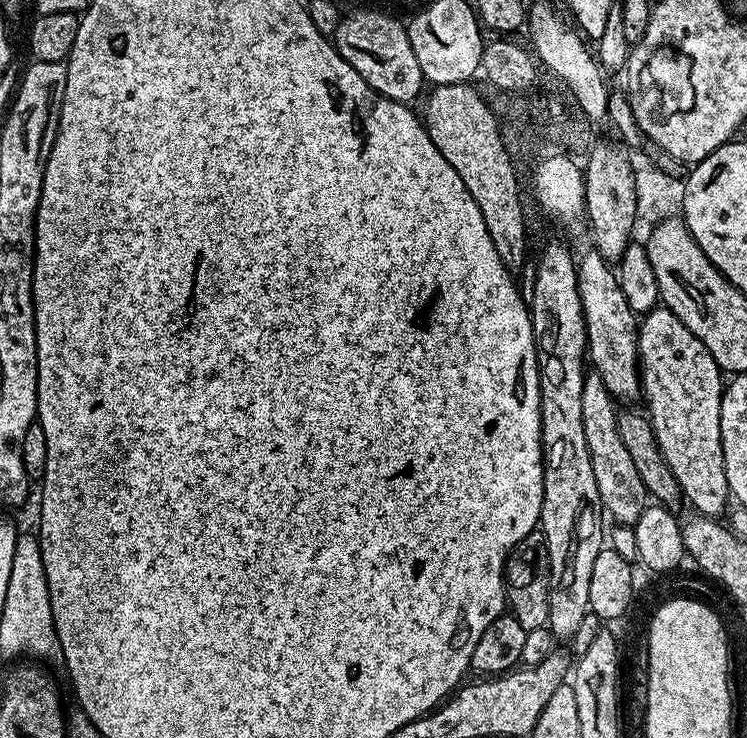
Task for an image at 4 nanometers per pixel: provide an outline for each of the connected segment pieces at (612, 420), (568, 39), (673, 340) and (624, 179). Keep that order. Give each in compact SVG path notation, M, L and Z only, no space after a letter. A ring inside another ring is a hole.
M595 370L589 371L582 386L582 422L586 426L586 446L590 446L594 462L594 479L598 482L600 503L603 511L611 519L613 516L617 525L632 526L644 513L649 495L642 478L638 478L638 470L630 459L630 450L626 450L626 445L618 434L617 415L618 404L606 390L606 382L602 382Z
M536 2L529 5L526 30L530 32L531 49L537 61L558 76L565 84L565 89L575 98L582 107L589 121L594 126L606 124L608 119L608 108L610 93L609 86L604 84L606 78L597 57L583 40L581 33L576 31L565 18L555 10L548 2ZM566 20L566 21L565 21ZM568 24L569 26L568 26ZM583 42L583 43L582 43Z
M657 306L647 313L639 321L638 324L638 343L640 345L640 375L642 377L642 400L648 403L646 415L652 421L652 429L656 435L656 441L660 447L660 453L666 458L666 462L670 466L672 473L678 478L678 484L685 501L689 500L691 507L703 516L715 518L722 517L724 511L729 511L730 493L728 483L726 482L726 466L724 465L724 455L722 454L722 426L720 425L720 415L722 414L722 397L726 387L725 377L722 375L722 369L716 365L712 357L712 351L708 349L698 338L694 338L694 334L690 334L690 330L686 330L686 326L682 326L682 322L674 315L672 311L663 306Z
M620 140L597 141L587 155L587 164L584 164L585 215L592 230L592 246L600 257L611 264L619 263L637 225L637 173L630 155L631 149Z

